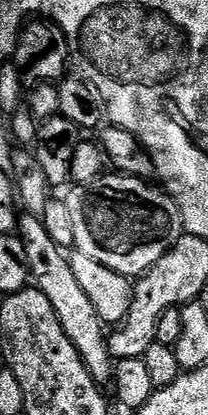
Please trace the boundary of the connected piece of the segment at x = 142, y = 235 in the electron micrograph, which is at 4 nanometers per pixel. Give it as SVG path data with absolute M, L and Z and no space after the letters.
M106 172L94 182L74 185L73 191L67 195L71 208L71 224L75 228L73 246L76 253L91 256L103 264L103 268L111 268L111 272L119 272L125 278L136 280L154 266L176 242L181 239L183 227L181 213L177 201L160 185L144 178L133 178L129 174Z

